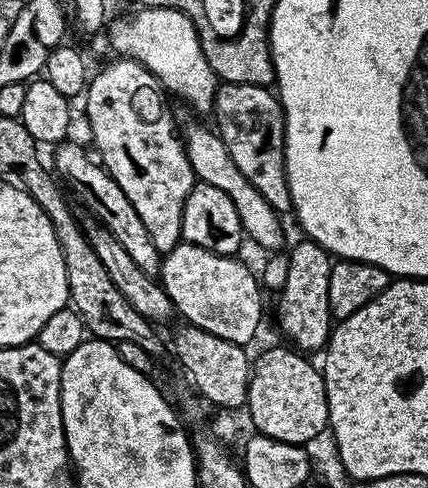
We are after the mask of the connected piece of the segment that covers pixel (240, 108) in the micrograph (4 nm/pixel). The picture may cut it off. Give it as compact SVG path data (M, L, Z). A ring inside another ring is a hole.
M222 82L215 93L211 118L217 134L227 145L227 153L231 153L231 161L239 165L239 173L243 173L243 177L263 193L267 205L279 213L292 212L293 202L285 172L285 110L281 108L280 98L269 87Z

